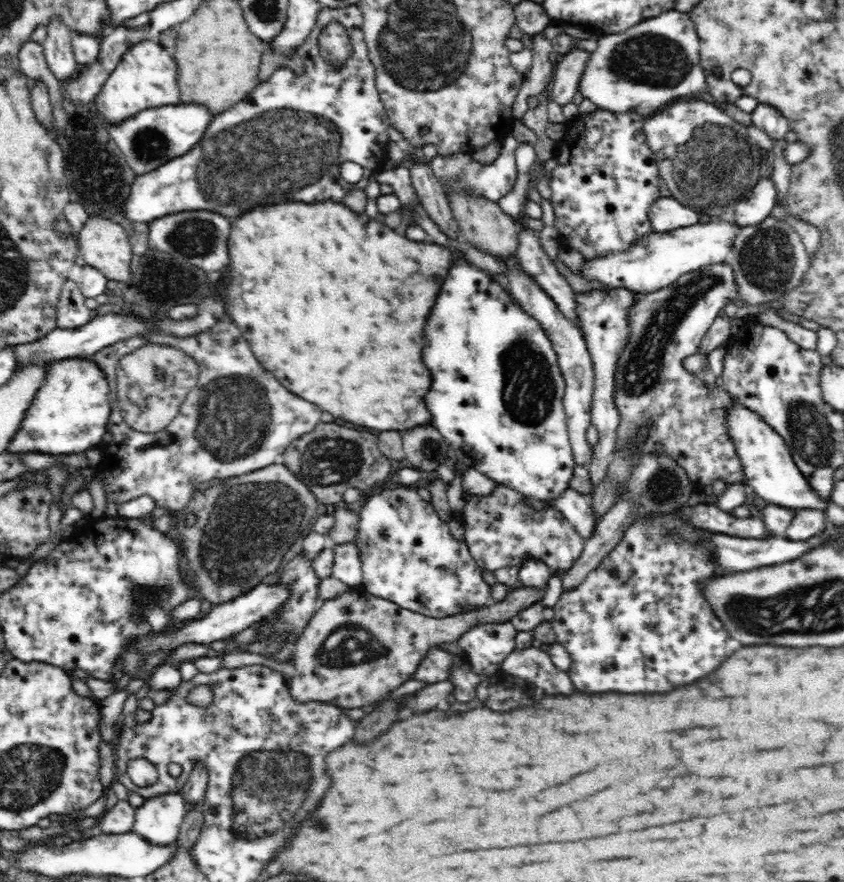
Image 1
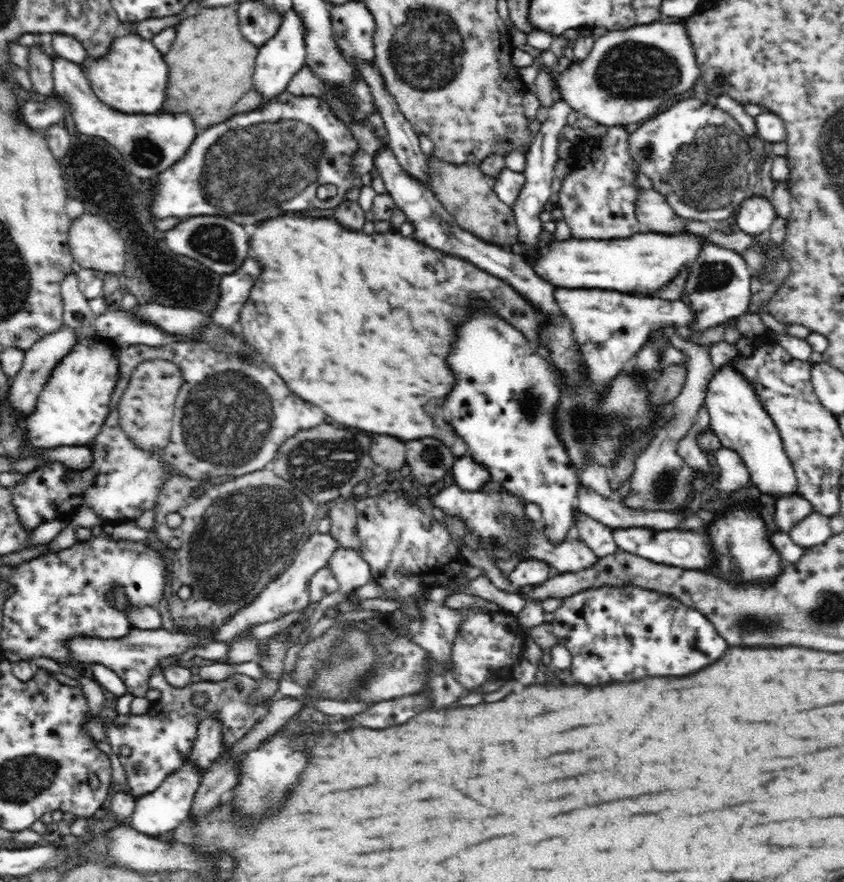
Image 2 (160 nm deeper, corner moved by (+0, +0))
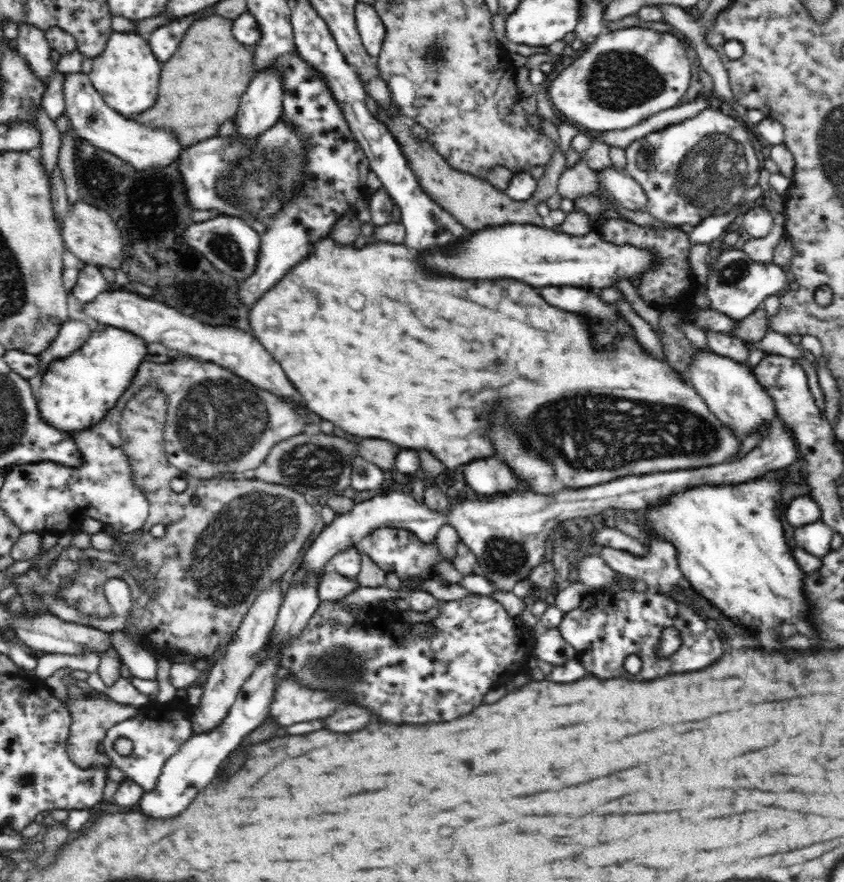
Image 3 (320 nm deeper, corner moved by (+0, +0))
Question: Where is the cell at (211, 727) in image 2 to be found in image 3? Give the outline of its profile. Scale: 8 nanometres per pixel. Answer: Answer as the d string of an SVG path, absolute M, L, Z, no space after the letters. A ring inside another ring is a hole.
M275 581L274 584L257 596L257 600L254 601L254 604L244 615L238 630L232 636L232 640L223 648L224 656L213 663L205 679L201 681L203 692L200 704L194 712L189 714L192 734L202 734L215 729L226 718L230 707L238 698L242 685L256 670L255 658L257 657L257 652L269 640L270 632L274 628L274 622L276 622L276 616L280 606L282 606L283 598L284 594L282 594L280 583Z

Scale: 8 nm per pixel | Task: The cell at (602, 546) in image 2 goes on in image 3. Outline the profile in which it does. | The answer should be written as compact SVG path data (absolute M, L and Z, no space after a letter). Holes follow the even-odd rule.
M654 540L654 554L650 554L650 555L644 556L644 557L636 557L632 553L628 553L627 551L614 550L614 548L606 548L606 547L600 547L599 552L600 552L599 556L602 557L602 559L604 559L604 561L606 561L606 564L608 566L610 566L610 568L612 568L612 570L615 570L619 574L630 575L630 577L638 577L638 579L640 577L642 579L645 579L645 582L648 583L648 590L652 590L653 592L656 592L656 593L660 592L660 593L662 593L663 596L670 597L671 600L673 600L673 598L671 598L671 596L669 596L669 590L672 587L675 587L677 585L677 583L679 582L680 578L684 577L684 575L682 574L682 571L680 570L678 561L676 559L676 549L674 548L674 545L672 543L668 543L668 541L662 541L661 540L660 542L658 542L658 540Z

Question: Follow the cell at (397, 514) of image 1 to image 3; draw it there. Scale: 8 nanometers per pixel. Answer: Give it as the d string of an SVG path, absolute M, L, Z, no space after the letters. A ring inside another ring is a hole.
M382 526L375 527L366 535L358 545L384 572L394 572L402 580L410 580L414 577L438 578L438 574L432 571L432 564L436 561L444 561L438 551L436 542L432 544L422 543L416 534L405 530L404 527Z

